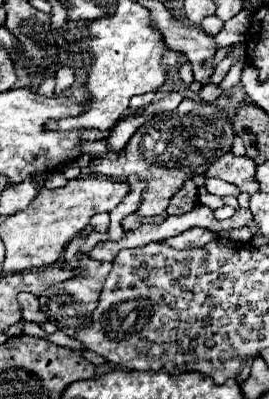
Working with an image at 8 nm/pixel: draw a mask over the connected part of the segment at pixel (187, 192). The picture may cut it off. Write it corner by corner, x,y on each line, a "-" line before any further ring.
189,179
189,181
181,187
181,191
177,191
177,195
171,199
169,207
167,207
159,217
151,217
149,221
151,221
151,223
161,223
161,219
165,219
165,215
181,215
181,213
191,211
191,209
199,203
197,195
199,195
199,193
197,193
197,185

